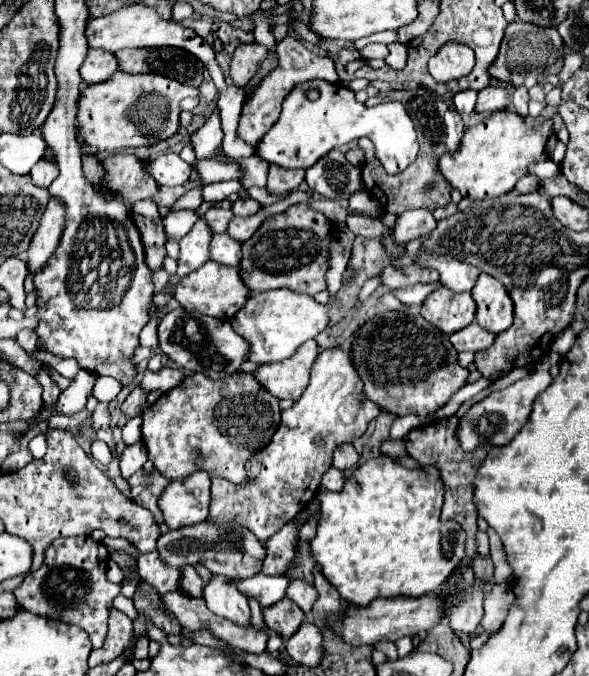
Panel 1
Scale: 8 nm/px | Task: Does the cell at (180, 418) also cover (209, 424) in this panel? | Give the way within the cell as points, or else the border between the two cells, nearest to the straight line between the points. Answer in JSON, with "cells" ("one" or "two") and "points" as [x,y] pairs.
{"cells":"one","points":[[191,421]]}

